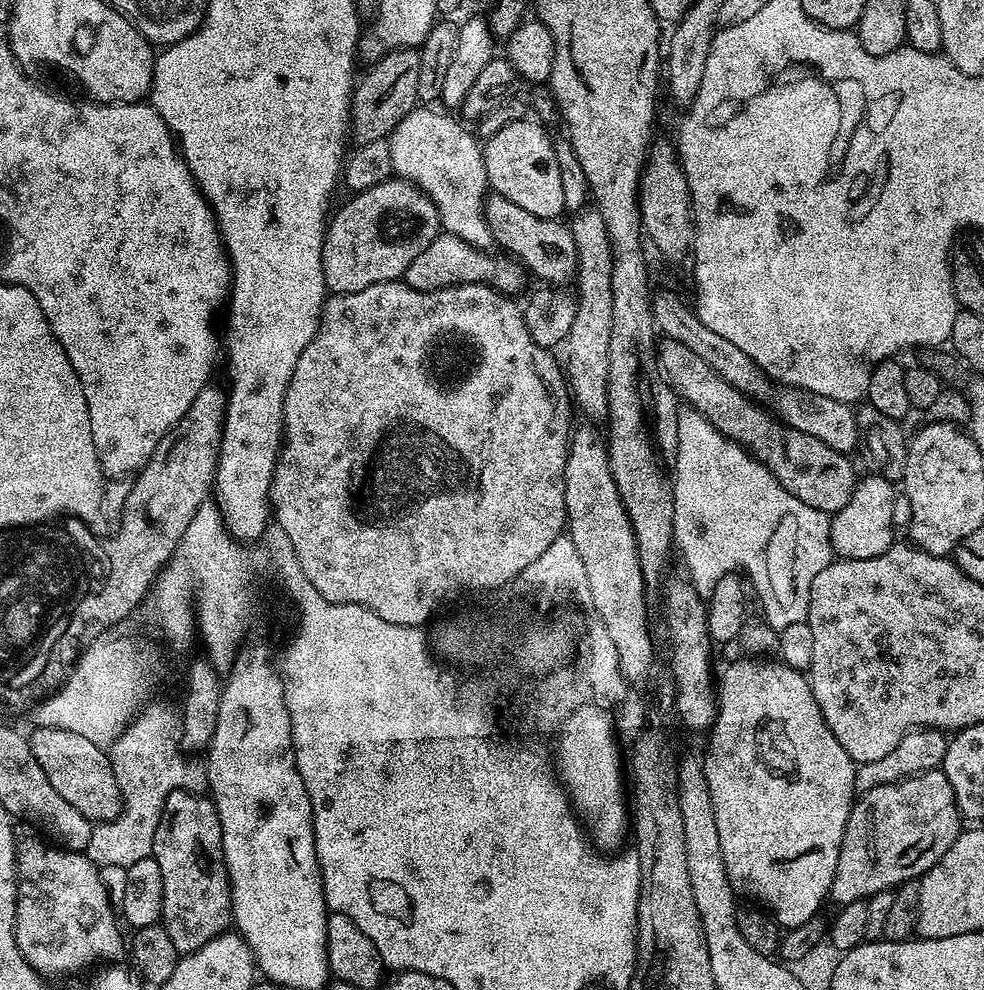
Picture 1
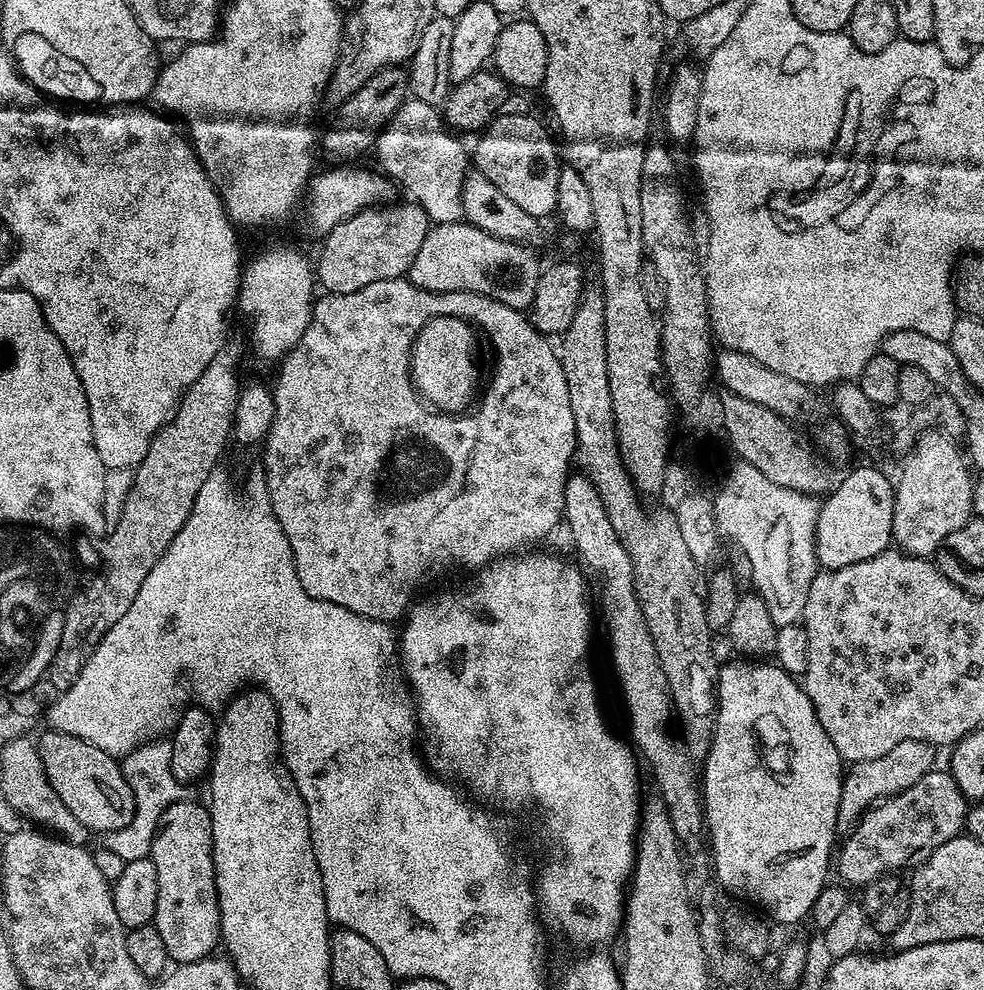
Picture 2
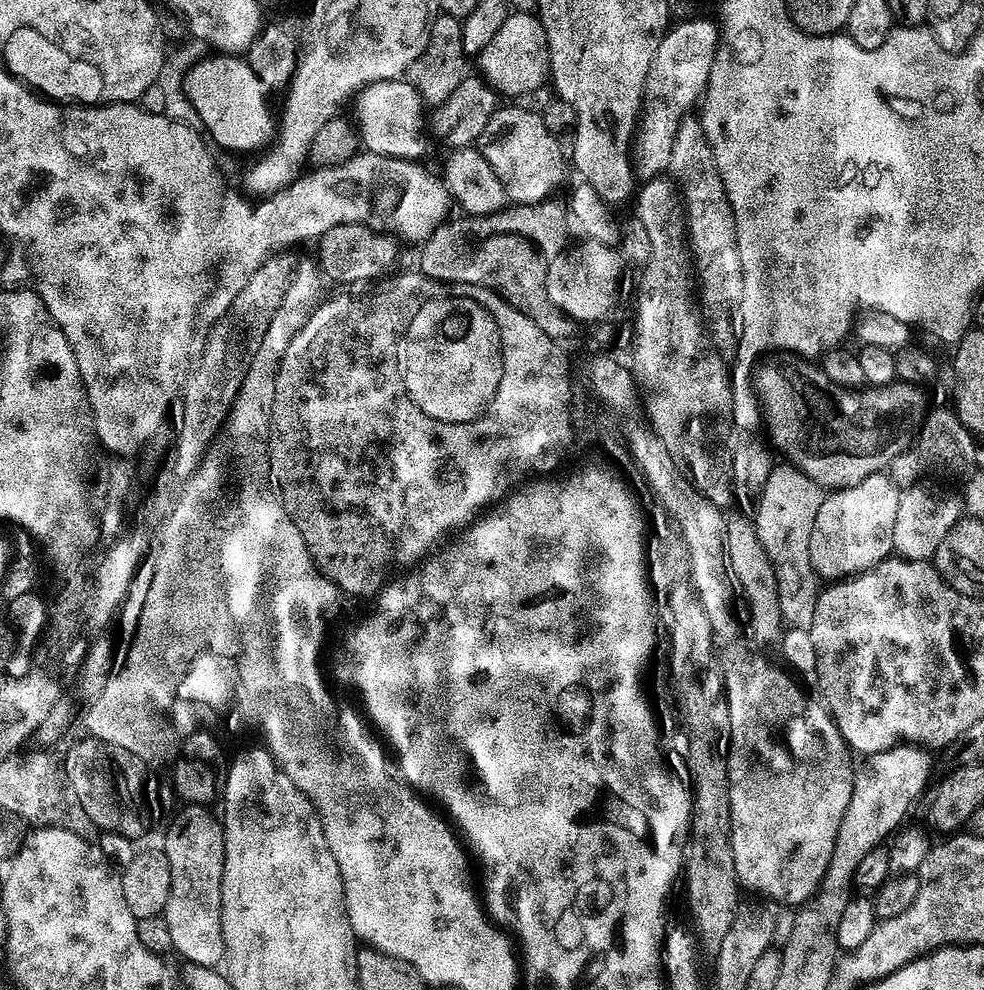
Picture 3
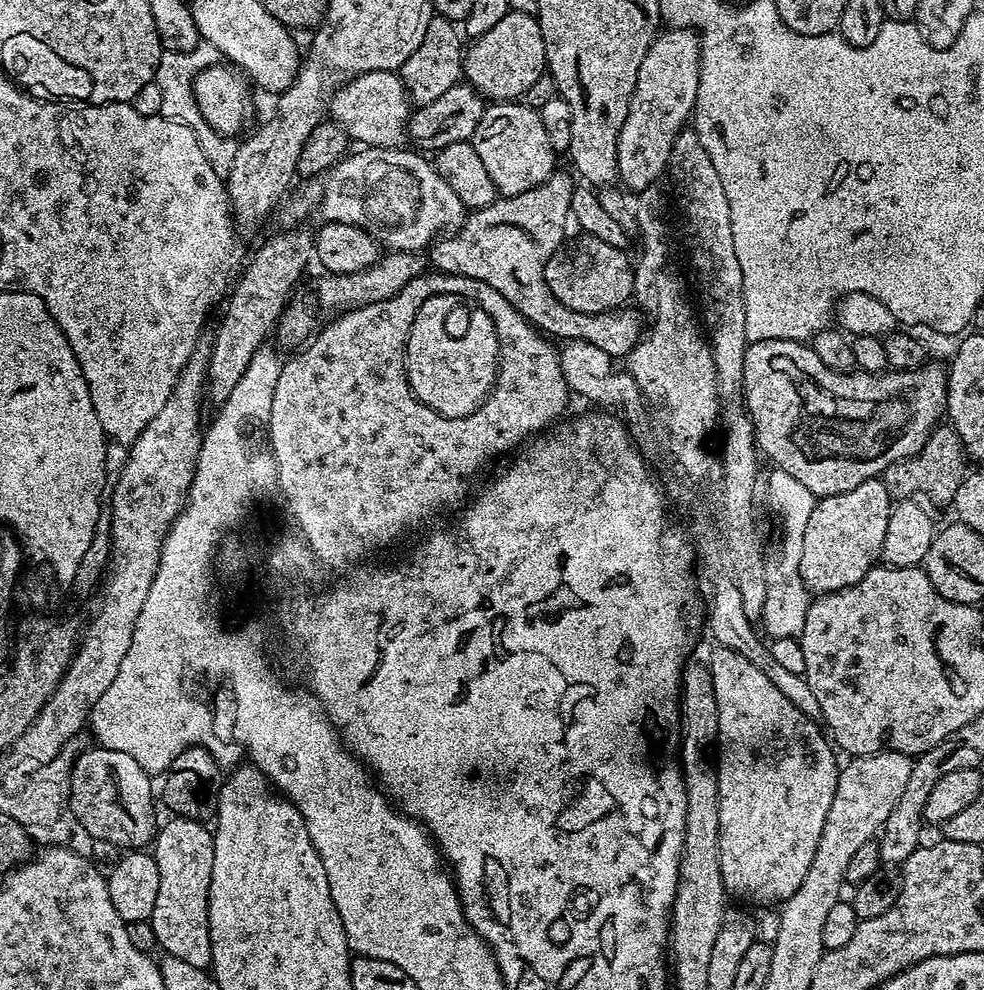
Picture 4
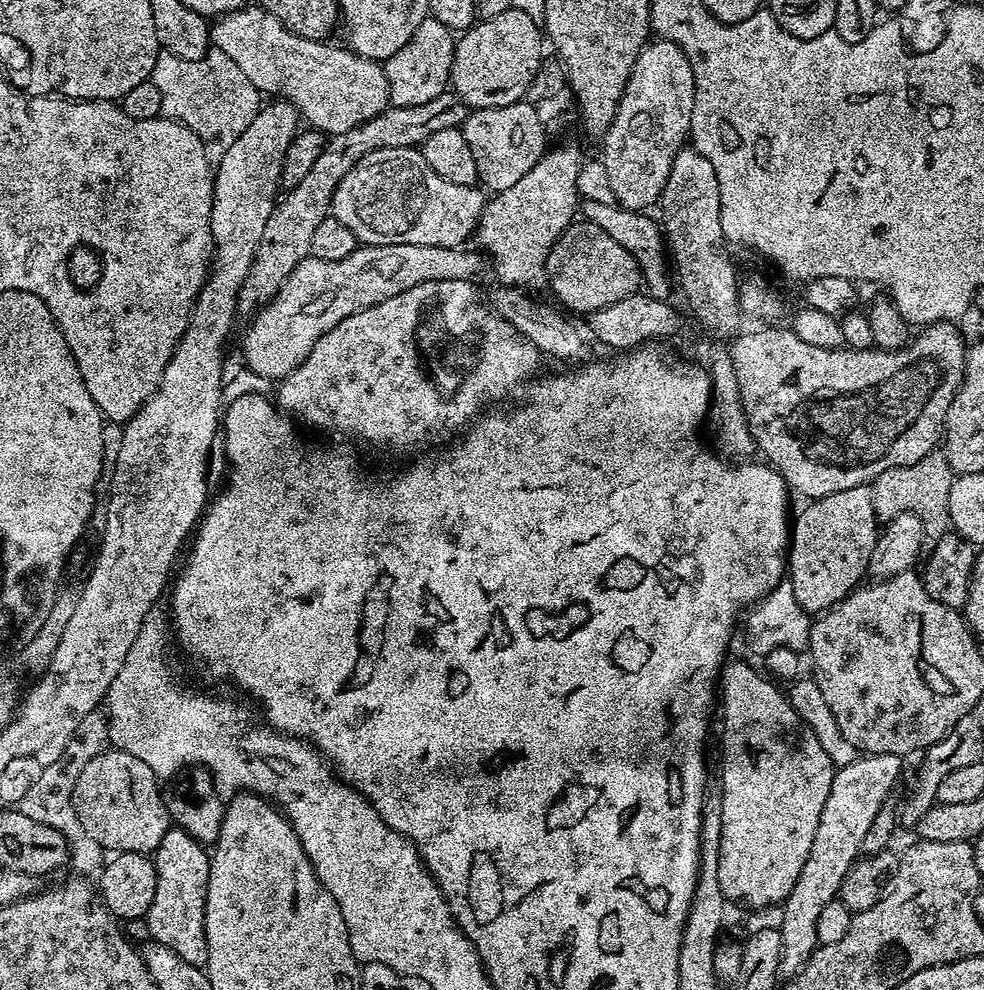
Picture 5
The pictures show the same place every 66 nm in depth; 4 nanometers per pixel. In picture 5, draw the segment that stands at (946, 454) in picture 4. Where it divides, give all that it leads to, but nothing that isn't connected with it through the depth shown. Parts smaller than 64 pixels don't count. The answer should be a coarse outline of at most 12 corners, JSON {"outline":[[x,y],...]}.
{"outline":[[943,451],[878,474],[876,515],[922,511],[924,538],[949,531],[954,473]]}

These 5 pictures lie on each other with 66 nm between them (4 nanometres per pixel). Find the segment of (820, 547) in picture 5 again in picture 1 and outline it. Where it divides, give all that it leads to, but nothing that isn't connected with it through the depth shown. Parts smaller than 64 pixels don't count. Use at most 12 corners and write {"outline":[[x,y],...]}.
{"outline":[[864,474],[828,526],[841,560],[892,547],[893,481]]}

